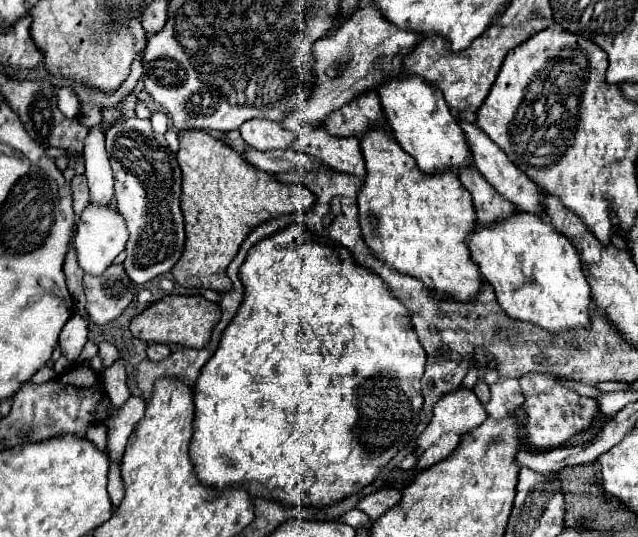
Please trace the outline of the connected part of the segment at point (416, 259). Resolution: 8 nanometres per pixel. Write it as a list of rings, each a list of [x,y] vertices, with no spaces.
[[[371,127],[359,139],[367,165],[365,185],[359,191],[359,223],[365,243],[395,269],[421,279],[437,299],[455,297],[471,301],[481,287],[479,267],[473,263],[465,237],[477,219],[469,191],[461,187],[455,171],[425,175],[417,171],[411,155],[393,139],[387,127]]]

